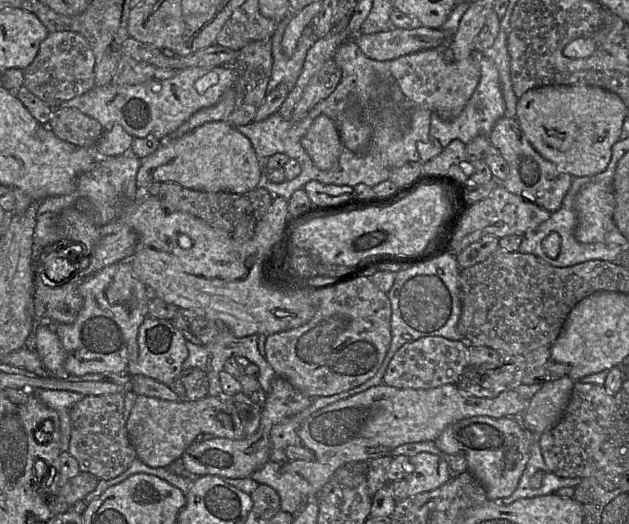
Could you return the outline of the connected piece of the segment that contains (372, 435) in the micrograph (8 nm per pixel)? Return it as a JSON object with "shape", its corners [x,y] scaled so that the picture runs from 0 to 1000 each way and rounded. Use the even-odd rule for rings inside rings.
{"shape":[[[610,733],[595,737],[579,748],[521,773],[491,794],[475,815],[482,851],[501,866],[498,880],[464,878],[448,885],[447,903],[471,901],[493,924],[493,952],[526,914],[542,889],[569,880],[588,880],[623,866],[631,853],[661,844],[690,842],[715,809],[755,796],[776,794],[785,800],[830,792],[841,773],[841,763],[830,760],[819,742],[797,748],[787,760],[757,758],[725,733],[709,733],[685,742],[634,742]]]}

